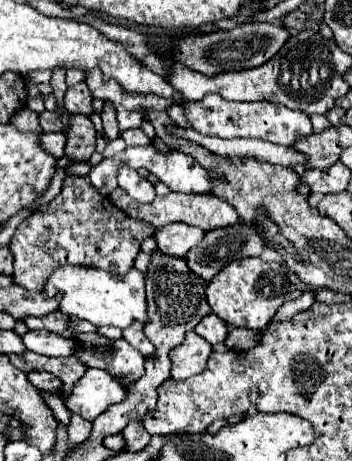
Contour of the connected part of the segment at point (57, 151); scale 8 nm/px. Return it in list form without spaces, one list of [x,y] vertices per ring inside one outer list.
[[[50,132],[50,134],[42,134],[42,144],[44,148],[48,148],[48,152],[56,158],[64,156],[64,146],[66,146],[66,136],[64,132]]]

